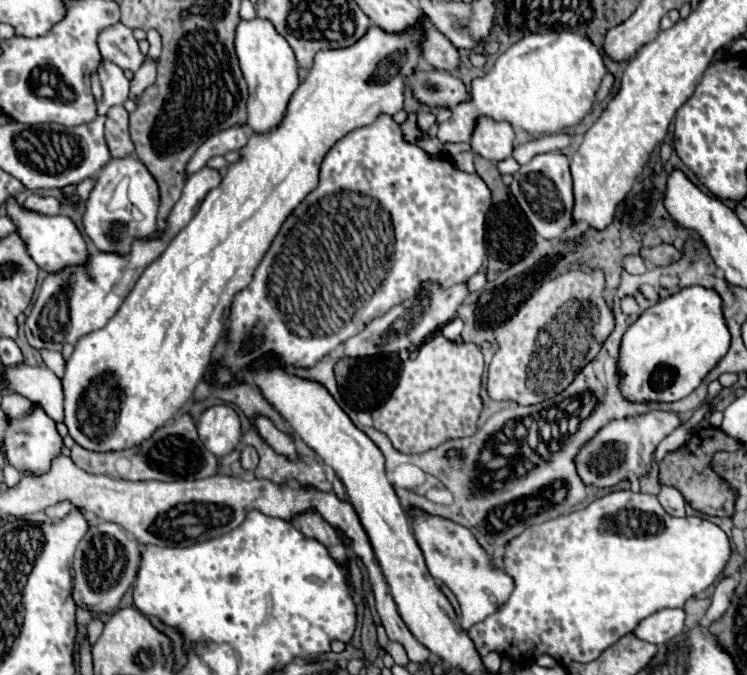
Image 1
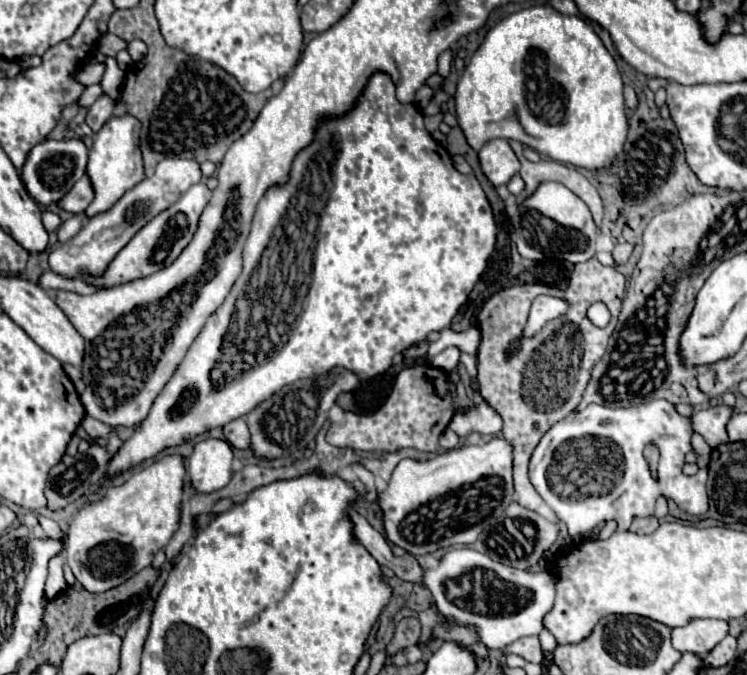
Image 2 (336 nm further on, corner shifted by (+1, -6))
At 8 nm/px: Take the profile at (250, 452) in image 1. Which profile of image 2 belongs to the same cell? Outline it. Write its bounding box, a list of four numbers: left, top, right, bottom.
[222,418,250,448]

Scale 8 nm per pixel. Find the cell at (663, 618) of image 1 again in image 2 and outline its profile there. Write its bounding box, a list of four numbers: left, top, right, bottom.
[672,620,728,656]

